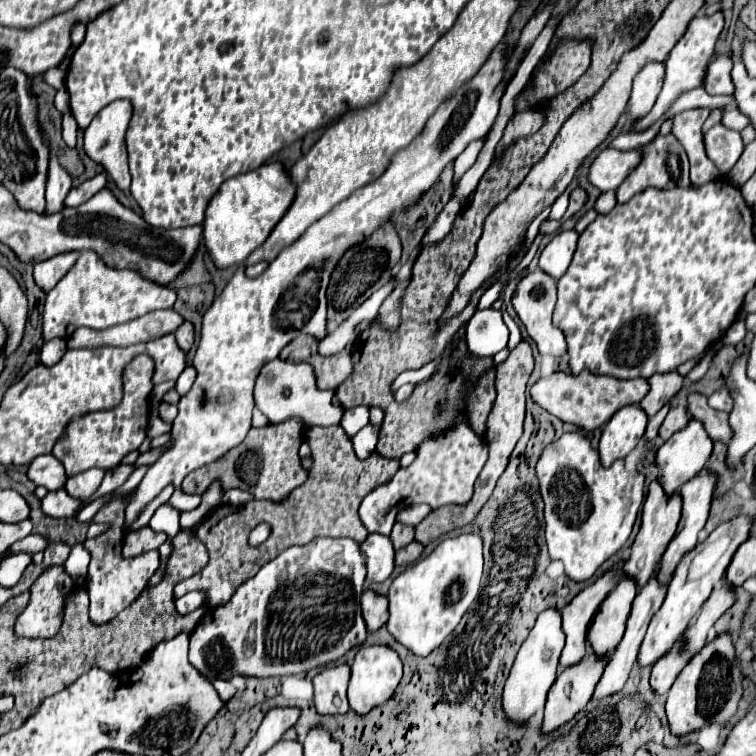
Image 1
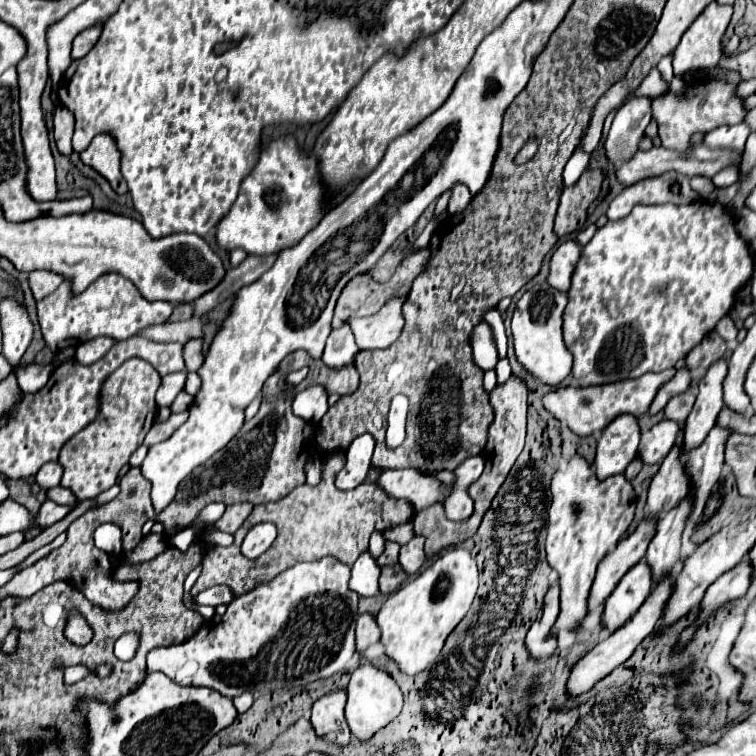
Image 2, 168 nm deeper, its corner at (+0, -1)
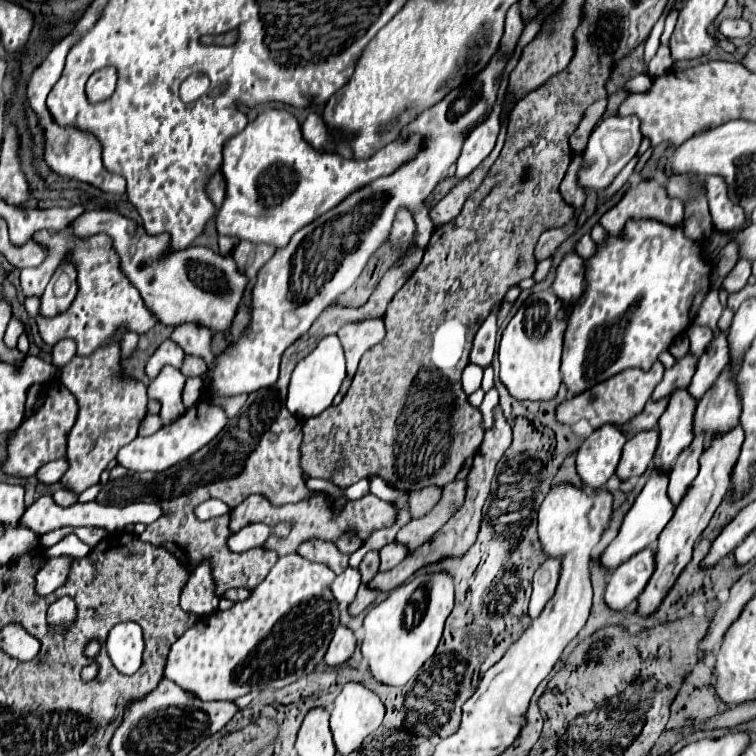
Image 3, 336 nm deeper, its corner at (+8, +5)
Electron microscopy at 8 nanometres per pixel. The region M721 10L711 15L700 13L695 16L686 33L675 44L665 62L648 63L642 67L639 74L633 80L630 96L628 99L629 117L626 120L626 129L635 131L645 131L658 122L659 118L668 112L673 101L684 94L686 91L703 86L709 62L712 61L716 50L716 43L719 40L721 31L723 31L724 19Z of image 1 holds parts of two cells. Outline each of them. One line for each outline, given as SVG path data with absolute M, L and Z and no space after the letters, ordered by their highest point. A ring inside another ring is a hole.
M718 10L717 13L710 17L705 15L705 13L700 13L689 22L686 33L684 33L683 37L679 39L679 42L675 44L675 47L673 47L673 50L671 50L671 53L667 56L667 60L664 62L665 77L662 90L659 92L659 96L653 104L653 108L651 108L648 115L645 115L643 119L632 125L632 130L645 131L645 129L650 128L653 126L653 123L658 122L659 118L662 117L665 112L668 112L673 101L675 101L679 95L699 86L703 86L709 62L711 62L712 58L715 56L715 45L719 40L721 31L724 29L723 18L723 13L721 10Z
M664 62L648 63L635 76L628 99L629 117L626 120L626 129L631 129L635 122L639 122L651 111L662 90L664 77Z

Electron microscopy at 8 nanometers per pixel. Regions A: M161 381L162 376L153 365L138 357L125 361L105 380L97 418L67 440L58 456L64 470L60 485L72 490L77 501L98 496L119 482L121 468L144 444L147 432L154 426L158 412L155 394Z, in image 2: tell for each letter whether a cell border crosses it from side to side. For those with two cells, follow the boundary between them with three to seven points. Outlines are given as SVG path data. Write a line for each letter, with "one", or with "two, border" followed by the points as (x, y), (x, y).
A: one

